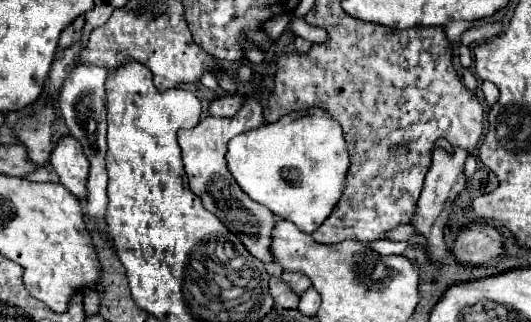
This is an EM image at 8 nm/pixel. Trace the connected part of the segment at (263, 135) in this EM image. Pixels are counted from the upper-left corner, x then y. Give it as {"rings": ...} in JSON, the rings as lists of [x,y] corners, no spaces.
{"rings":[[[314,109],[314,113],[310,111],[310,115],[302,115],[296,119],[294,117],[296,113],[290,113],[282,117],[278,123],[268,123],[258,127],[256,131],[236,135],[236,139],[228,143],[226,159],[232,177],[252,201],[268,207],[274,215],[294,223],[300,231],[314,233],[332,215],[332,211],[340,201],[340,195],[344,193],[350,157],[348,157],[342,129],[336,123],[336,119],[332,119],[332,115]]]}

